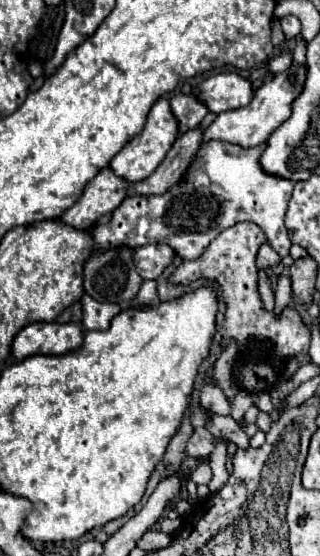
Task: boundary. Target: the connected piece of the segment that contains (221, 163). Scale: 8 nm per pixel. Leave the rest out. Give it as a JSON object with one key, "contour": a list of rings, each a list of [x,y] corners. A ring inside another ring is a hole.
{"contour":[[[210,142],[198,150],[194,160],[194,184],[184,180],[170,188],[162,196],[132,196],[126,198],[118,210],[114,210],[112,220],[106,226],[96,226],[92,230],[94,246],[92,250],[112,250],[114,246],[138,248],[144,244],[168,244],[178,256],[194,260],[204,248],[226,228],[250,220],[258,222],[267,242],[280,254],[286,256],[292,242],[284,226],[284,216],[288,210],[290,194],[294,182],[268,176],[262,172],[258,158],[262,146],[240,148],[226,142]],[[154,218],[154,220],[152,220]],[[154,222],[154,236],[152,236]]]}

